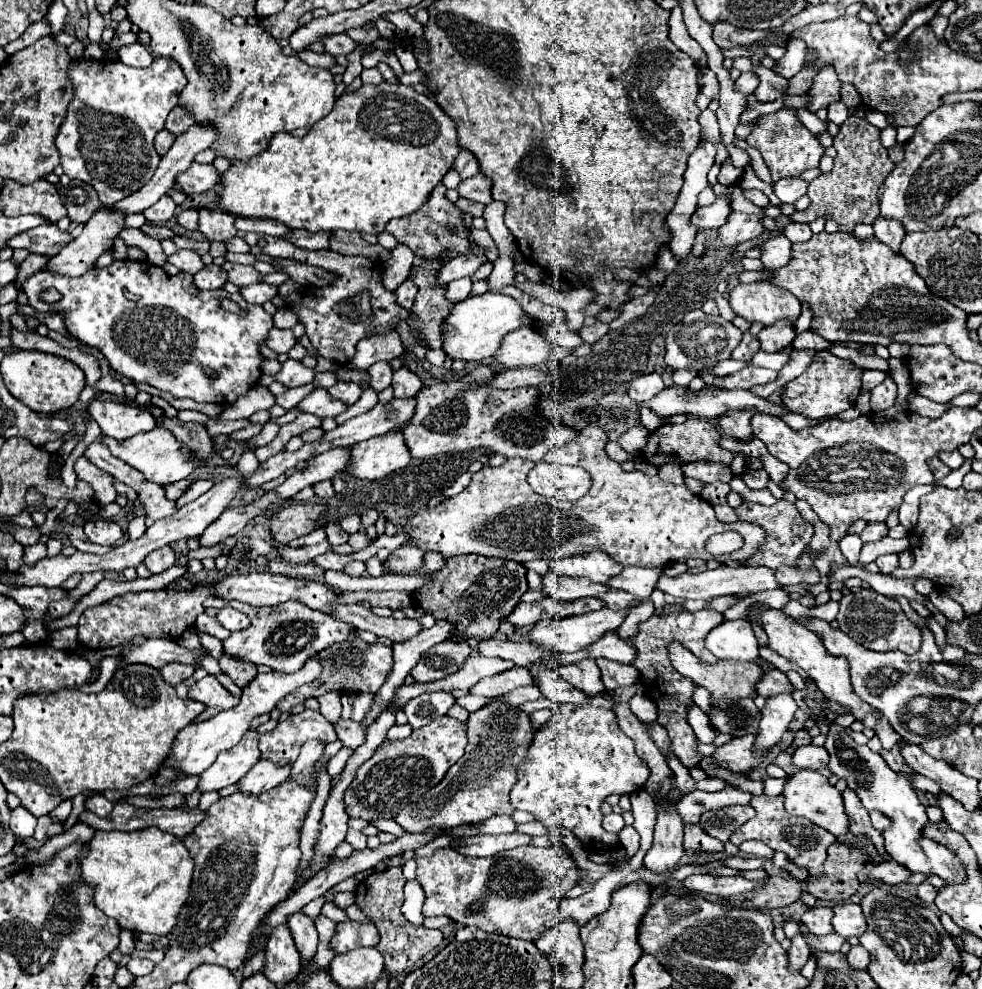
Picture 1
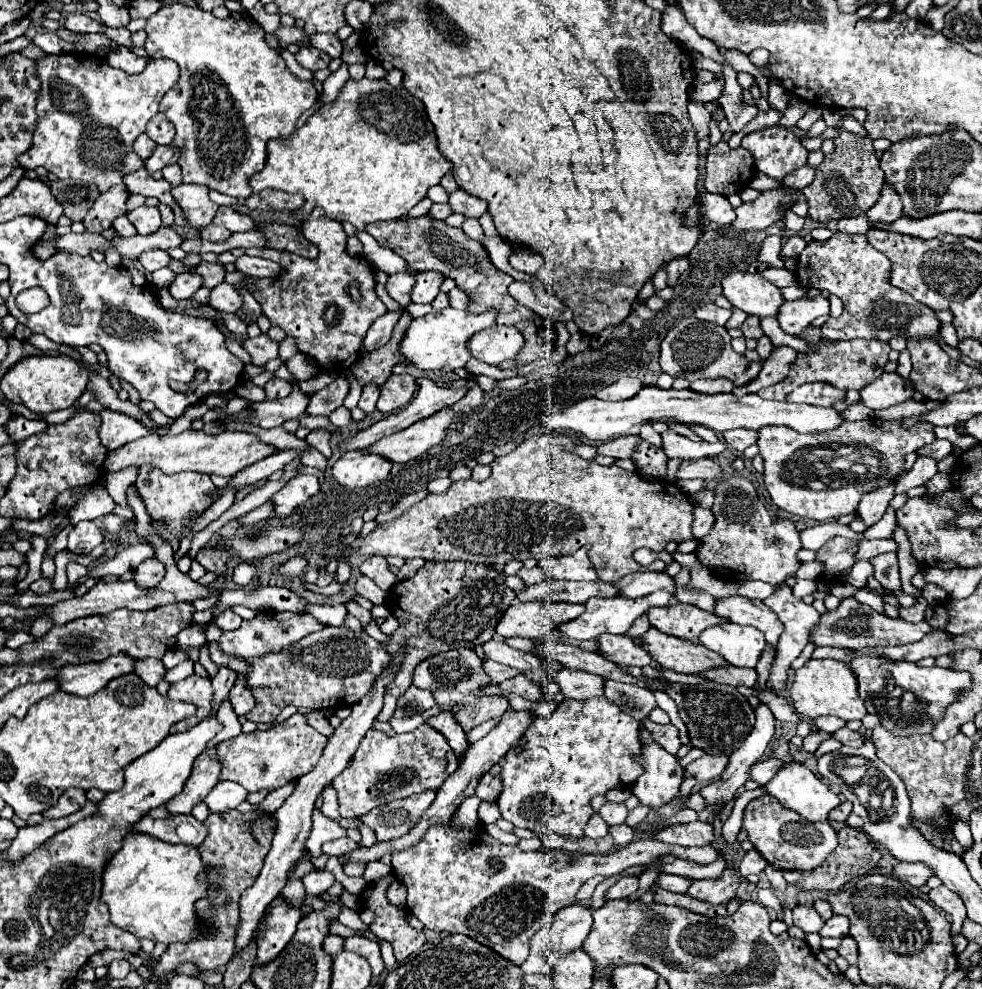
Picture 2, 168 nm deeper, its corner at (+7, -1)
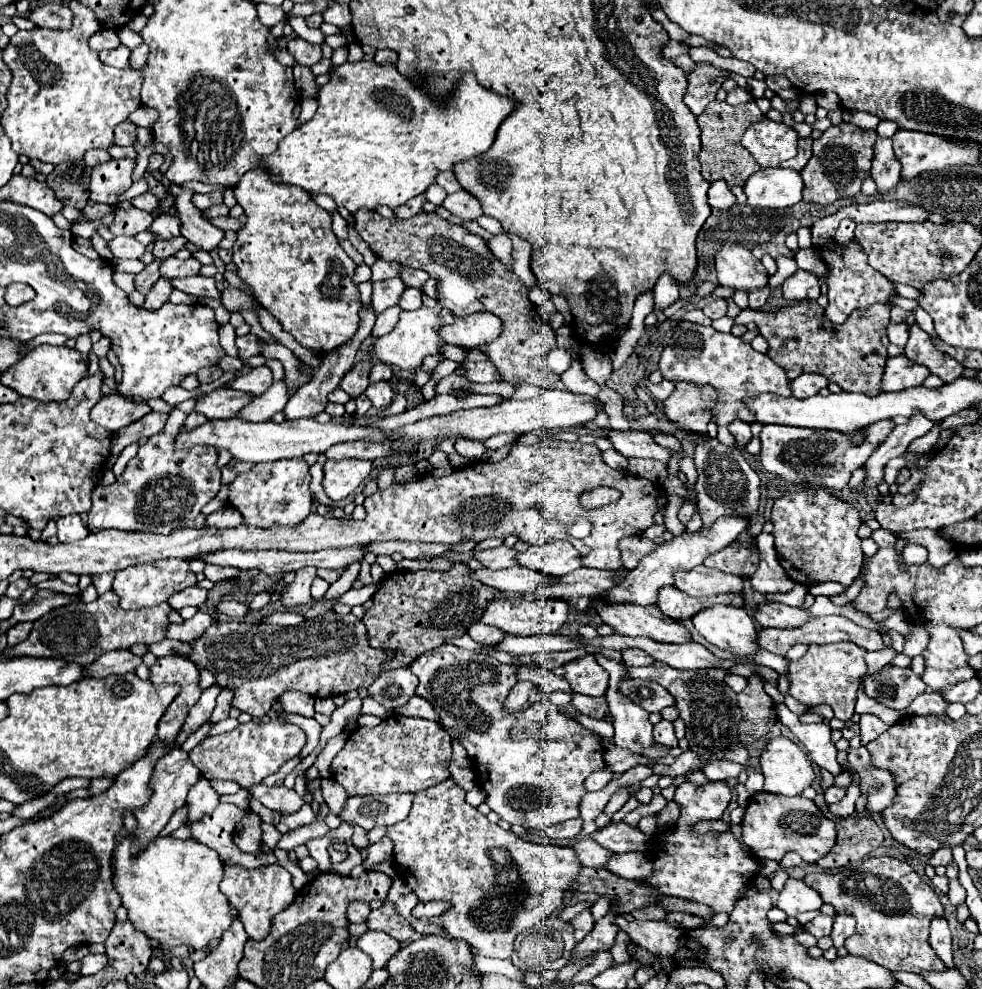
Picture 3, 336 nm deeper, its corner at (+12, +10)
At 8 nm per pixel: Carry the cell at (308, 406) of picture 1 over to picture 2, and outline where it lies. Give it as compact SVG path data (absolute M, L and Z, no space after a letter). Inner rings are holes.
M295 388L293 394L289 394L287 398L253 404L253 412L255 412L253 424L261 428L277 428L283 426L285 420L303 416L307 412L307 406L309 406L309 396L301 388Z

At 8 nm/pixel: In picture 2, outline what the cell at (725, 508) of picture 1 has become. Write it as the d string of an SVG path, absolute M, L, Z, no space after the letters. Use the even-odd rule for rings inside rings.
M697 508L695 510L695 522L693 522L693 534L697 534L697 538L701 540L703 536L709 534L709 530L713 528L715 516L711 512L711 508Z

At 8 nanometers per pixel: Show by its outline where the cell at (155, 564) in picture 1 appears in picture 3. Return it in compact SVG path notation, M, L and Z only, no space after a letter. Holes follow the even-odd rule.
M162 559L152 563L138 563L122 571L116 571L112 589L120 597L120 607L140 609L140 607L152 607L156 603L168 601L170 595L190 585L196 585L196 575L190 571L190 565L186 559Z

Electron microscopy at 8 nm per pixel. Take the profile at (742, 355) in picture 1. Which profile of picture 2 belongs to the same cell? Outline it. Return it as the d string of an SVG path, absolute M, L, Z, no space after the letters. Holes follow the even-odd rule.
M747 318L747 320L743 322L743 326L741 326L741 332L743 332L743 338L745 338L745 340L749 340L749 338L757 340L757 338L761 338L763 332L761 332L761 328L759 328L759 318Z

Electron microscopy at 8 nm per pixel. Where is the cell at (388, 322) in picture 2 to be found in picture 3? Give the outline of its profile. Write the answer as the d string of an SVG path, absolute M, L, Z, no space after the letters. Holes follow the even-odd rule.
M400 277L372 283L372 307L374 307L374 311L382 313L384 309L396 305L404 289L406 289L406 285Z

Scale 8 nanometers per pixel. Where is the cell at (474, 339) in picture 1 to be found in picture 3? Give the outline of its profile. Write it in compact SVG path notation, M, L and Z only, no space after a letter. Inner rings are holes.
M420 307L416 311L402 311L400 313L400 321L396 323L396 327L384 335L384 337L378 337L370 349L368 349L368 355L372 361L380 361L380 363L388 363L388 365L396 365L400 369L414 369L414 367L420 367L422 365L422 359L426 355L436 355L436 353L442 353L440 351L440 345L442 345L442 339L436 337L436 329L442 327L442 325L448 325L454 321L454 315L452 311L444 309L444 307Z

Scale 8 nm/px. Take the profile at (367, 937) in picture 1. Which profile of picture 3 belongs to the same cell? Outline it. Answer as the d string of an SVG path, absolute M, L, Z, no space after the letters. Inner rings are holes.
M368 931L358 937L358 947L372 957L376 969L386 967L386 963L400 951L400 943L396 939L378 931Z

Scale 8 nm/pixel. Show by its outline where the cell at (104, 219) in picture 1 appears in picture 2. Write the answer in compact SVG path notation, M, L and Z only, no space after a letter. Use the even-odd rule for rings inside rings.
M113 186L113 190L107 190L101 194L95 204L89 208L83 224L85 232L101 234L103 230L113 226L113 220L125 214L125 202L127 202L127 188L125 186Z

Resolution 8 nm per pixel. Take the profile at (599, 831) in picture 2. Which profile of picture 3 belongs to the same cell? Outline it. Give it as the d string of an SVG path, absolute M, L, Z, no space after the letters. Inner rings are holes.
M574 819L574 821L568 821L568 823L560 823L560 825L552 827L552 829L556 829L556 833L550 835L548 839L576 839L576 835L582 829L582 819Z

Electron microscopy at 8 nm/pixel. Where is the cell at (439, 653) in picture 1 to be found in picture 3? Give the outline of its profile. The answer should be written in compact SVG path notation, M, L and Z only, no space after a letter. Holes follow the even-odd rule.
M442 645L436 647L428 653L422 653L416 657L410 665L412 673L418 677L418 687L416 695L432 703L434 711L440 717L440 725L444 731L452 737L458 739L470 761L474 763L474 769L480 777L480 785L486 791L486 805L498 813L500 819L508 823L518 823L522 827L536 827L544 829L550 825L564 823L568 819L578 819L580 817L580 801L586 793L584 779L602 769L604 763L604 745L600 737L588 729L584 729L578 721L566 717L562 711L558 711L556 705L540 701L532 703L528 709L506 713L504 711L504 701L514 687L514 665L504 665L496 661L490 655L466 651L454 645Z

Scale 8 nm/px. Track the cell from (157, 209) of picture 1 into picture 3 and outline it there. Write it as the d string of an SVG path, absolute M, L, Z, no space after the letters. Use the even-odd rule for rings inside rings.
M118 207L116 213L114 213L114 221L108 229L114 237L116 235L134 237L136 233L146 231L152 225L152 221L154 221L154 217L148 211L142 211L142 209L136 209L136 207L130 207L128 211L124 211L124 209Z

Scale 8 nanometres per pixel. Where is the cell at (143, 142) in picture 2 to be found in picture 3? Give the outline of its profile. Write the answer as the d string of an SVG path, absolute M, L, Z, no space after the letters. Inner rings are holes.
M122 121L120 125L114 127L114 143L120 145L120 147L126 147L130 145L134 139L136 139L136 133L134 133L134 123L130 121Z

